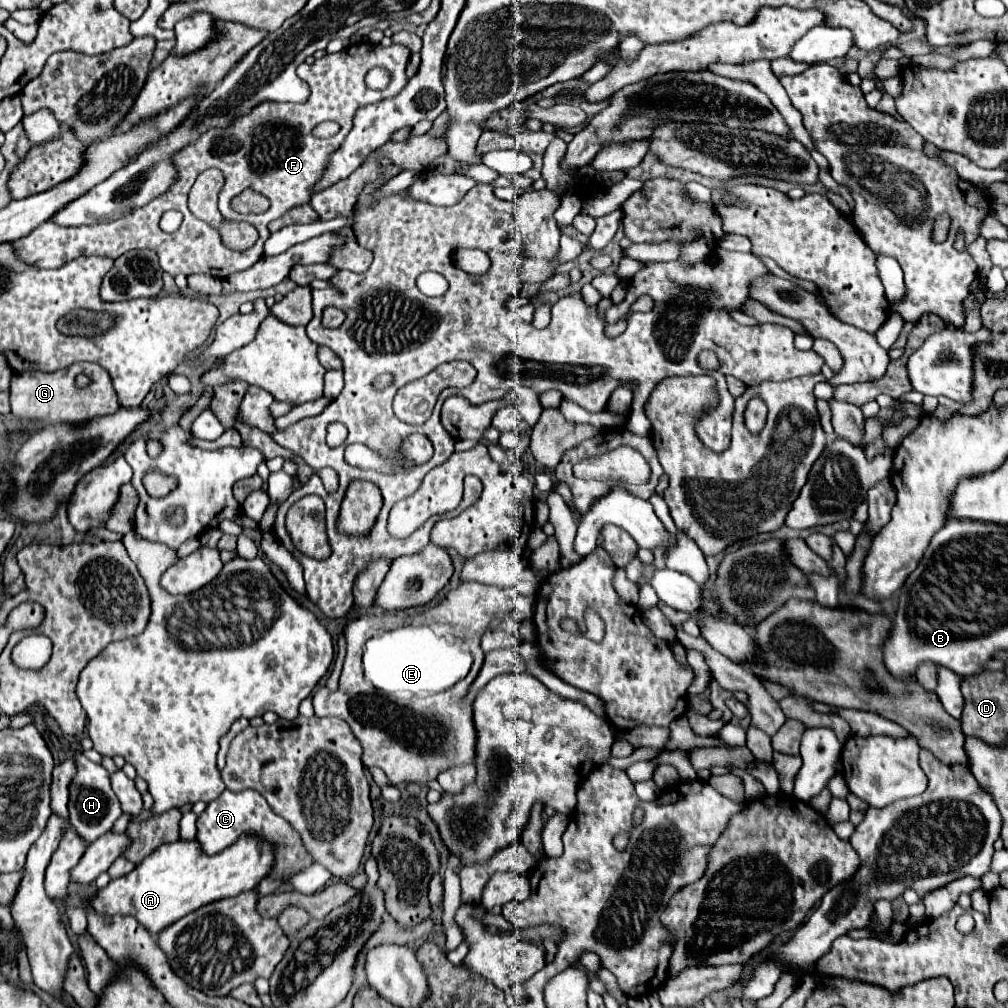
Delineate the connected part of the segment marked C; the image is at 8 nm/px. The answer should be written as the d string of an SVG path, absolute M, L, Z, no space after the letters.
M225 790L219 798L207 804L205 812L197 818L197 836L199 846L205 854L221 852L223 848L235 844L239 836L259 836L259 840L267 840L269 844L275 844L275 864L271 868L269 878L287 882L291 876L299 874L303 868L313 864L313 858L305 852L305 844L297 830L291 828L289 822L285 822L281 816L277 816L267 800L257 790L243 790L243 792L231 792Z

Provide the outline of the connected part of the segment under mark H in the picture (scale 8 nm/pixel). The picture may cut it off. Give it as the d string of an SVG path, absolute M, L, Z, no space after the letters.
M77 754L77 776L71 782L71 798L69 798L69 818L73 822L73 828L77 830L77 834L85 840L85 842L93 842L95 838L107 834L111 830L111 826L115 824L115 820L123 814L117 796L111 790L111 780L109 780L109 772L101 766L95 764L91 760L87 760L85 756Z

